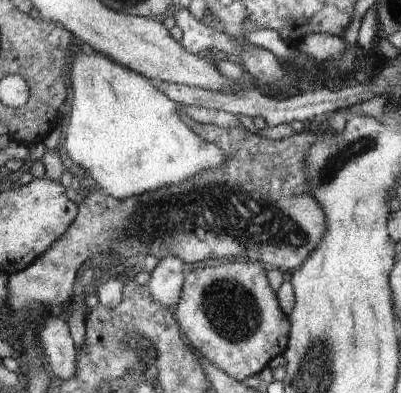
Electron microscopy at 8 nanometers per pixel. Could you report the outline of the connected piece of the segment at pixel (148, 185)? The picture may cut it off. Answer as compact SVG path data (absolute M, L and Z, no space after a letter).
M92 51L89 54L79 52L70 59L69 78L71 78L71 88L73 89L73 102L71 102L71 114L69 114L69 122L64 127L62 135L62 144L67 150L67 155L75 162L77 168L85 173L93 184L105 190L109 196L119 200L133 198L133 196L141 196L141 192L151 192L157 188L169 188L171 184L185 184L185 180L193 180L193 176L199 176L201 172L213 172L215 168L221 168L225 164L225 152L221 148L217 148L215 144L205 142L200 136L197 136L191 130L177 113L176 102L173 102L168 96L165 96L159 88L155 88L149 79L142 74L137 74L129 68L109 60L107 56L103 56L100 52Z

